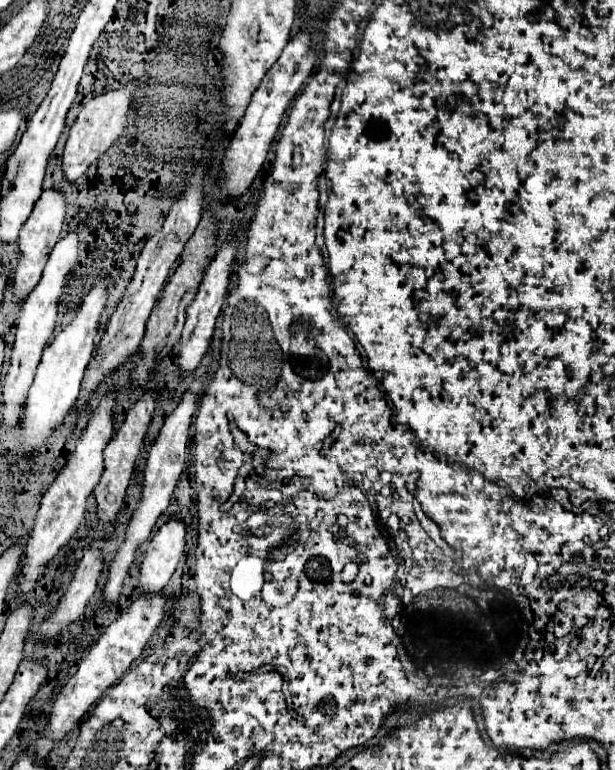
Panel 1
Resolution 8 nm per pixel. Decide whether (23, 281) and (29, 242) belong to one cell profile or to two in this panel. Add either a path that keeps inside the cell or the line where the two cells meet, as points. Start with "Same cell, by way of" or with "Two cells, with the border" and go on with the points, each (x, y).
Same cell, by way of (35, 262)

